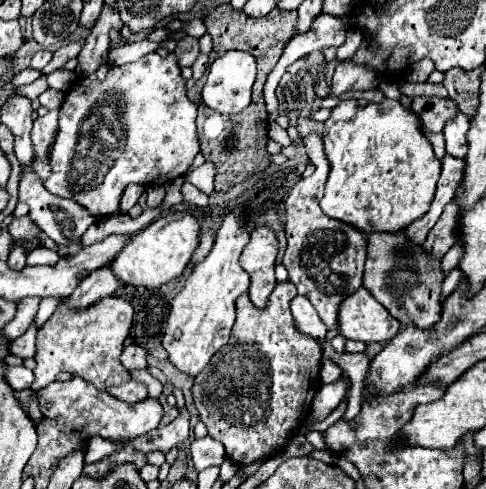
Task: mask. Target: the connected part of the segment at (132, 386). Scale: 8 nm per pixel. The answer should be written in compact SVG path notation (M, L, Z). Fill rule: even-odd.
M130 380L124 386L116 386L116 390L108 390L108 392L112 396L116 396L116 398L120 398L124 402L132 402L132 404L148 398L148 388L138 380Z

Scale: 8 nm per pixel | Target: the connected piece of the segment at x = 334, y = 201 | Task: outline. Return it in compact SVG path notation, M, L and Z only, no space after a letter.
M356 98L342 100L324 122L324 152L330 162L330 176L320 206L330 218L348 222L362 232L396 232L428 212L440 178L440 160L424 136L420 118L410 108L404 108L400 100L384 98L378 104L368 102L366 106L358 106Z

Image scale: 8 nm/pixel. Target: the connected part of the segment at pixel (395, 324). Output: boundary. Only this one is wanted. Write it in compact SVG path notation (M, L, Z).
M360 288L340 304L340 334L360 342L386 342L400 330L400 322L376 302L376 298Z

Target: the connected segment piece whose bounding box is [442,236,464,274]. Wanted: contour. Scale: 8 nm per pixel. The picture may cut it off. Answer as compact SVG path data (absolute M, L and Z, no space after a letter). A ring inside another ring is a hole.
M458 236L456 244L442 257L442 270L448 274L454 266L458 266L462 256L464 256L464 242L462 242L462 236Z

